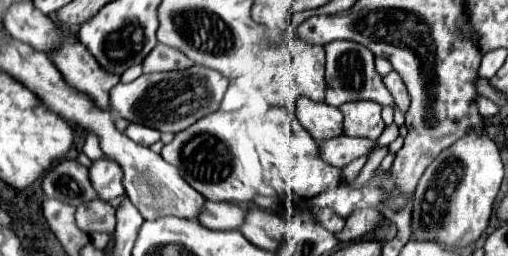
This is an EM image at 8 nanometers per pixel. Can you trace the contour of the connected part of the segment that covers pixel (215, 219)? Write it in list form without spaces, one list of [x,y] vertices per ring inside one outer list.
[[[205,200],[197,214],[197,220],[211,230],[235,230],[243,222],[243,208],[233,202],[213,202]]]

